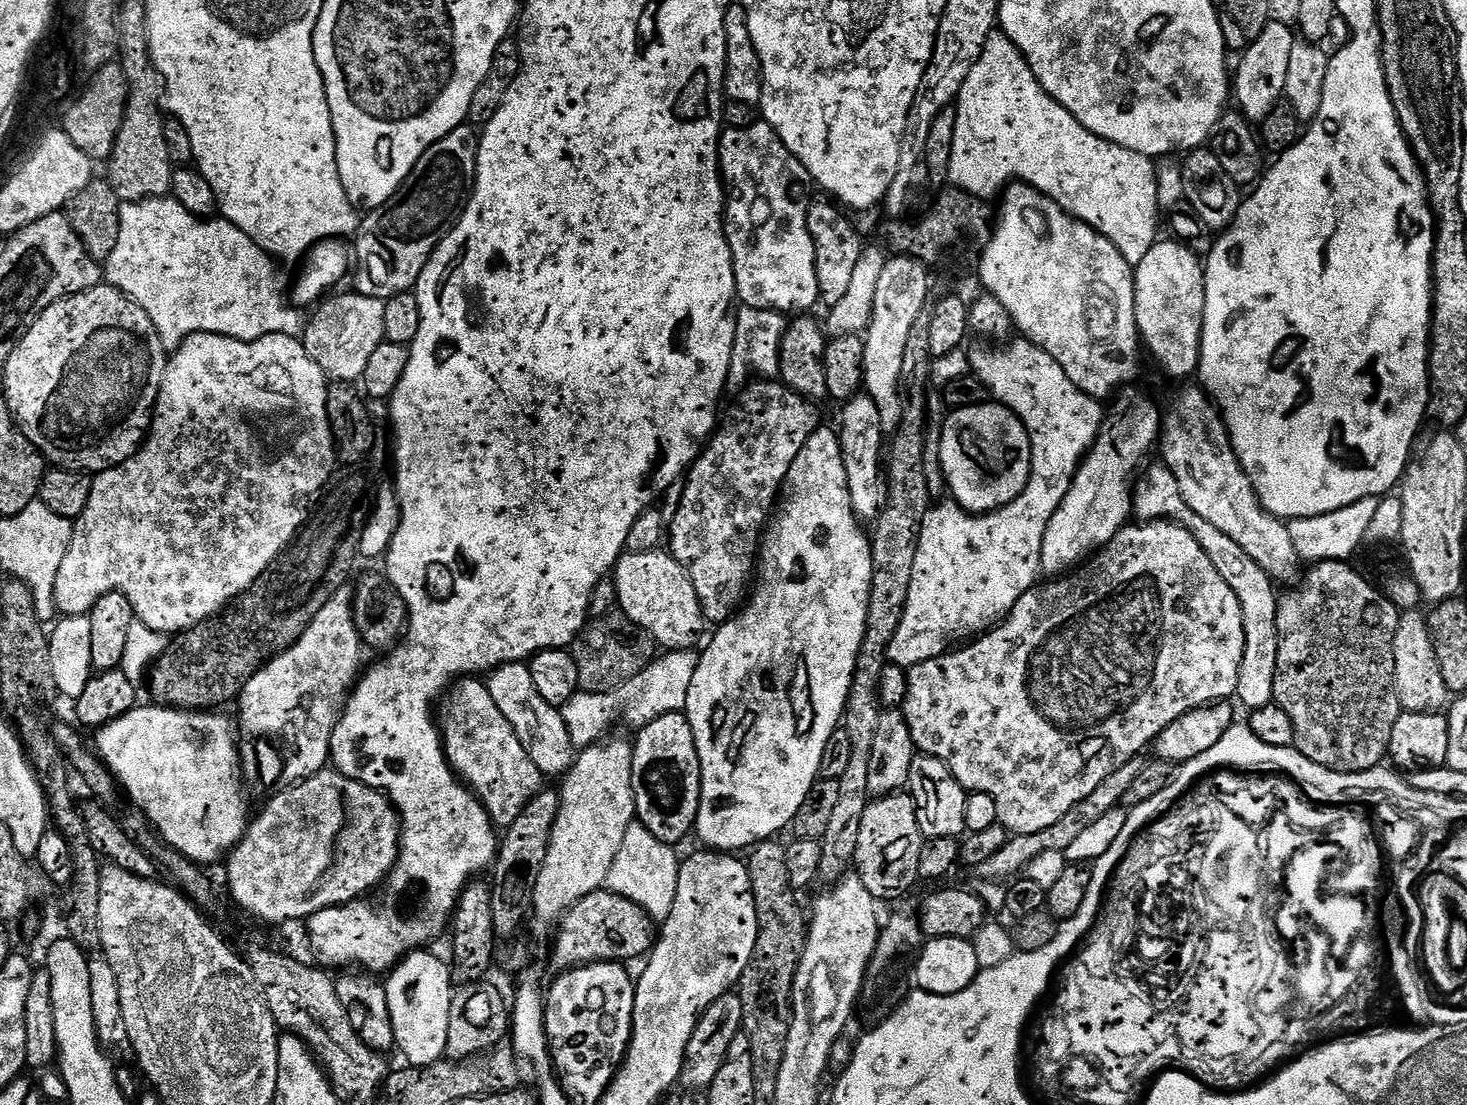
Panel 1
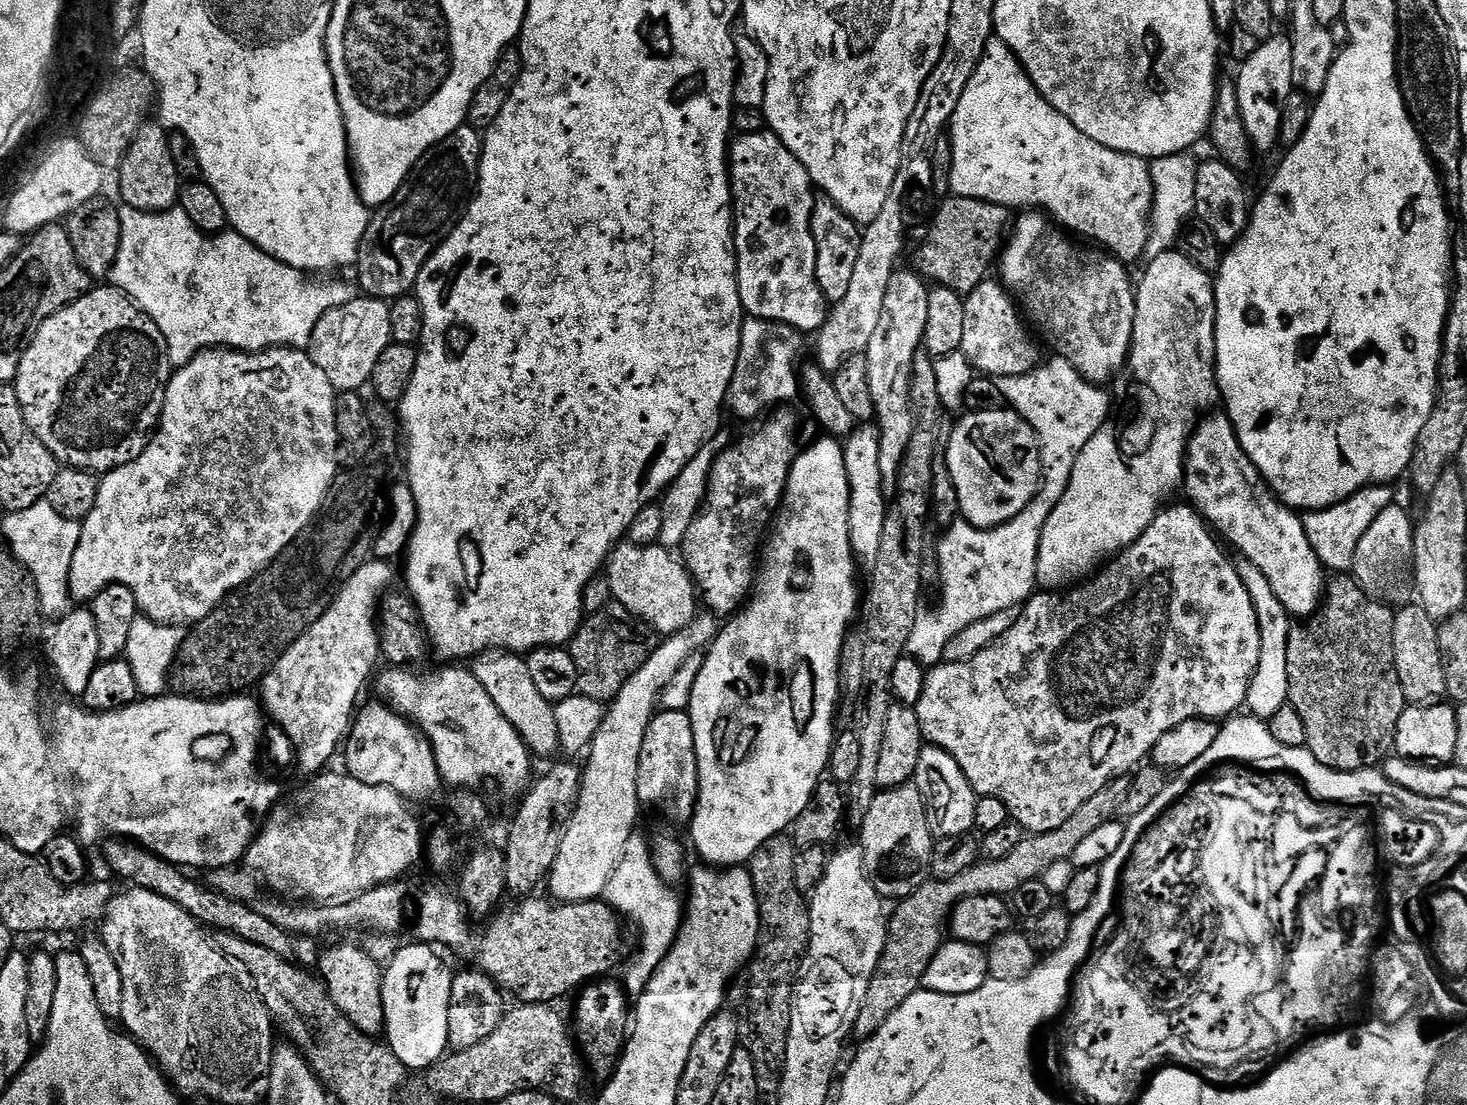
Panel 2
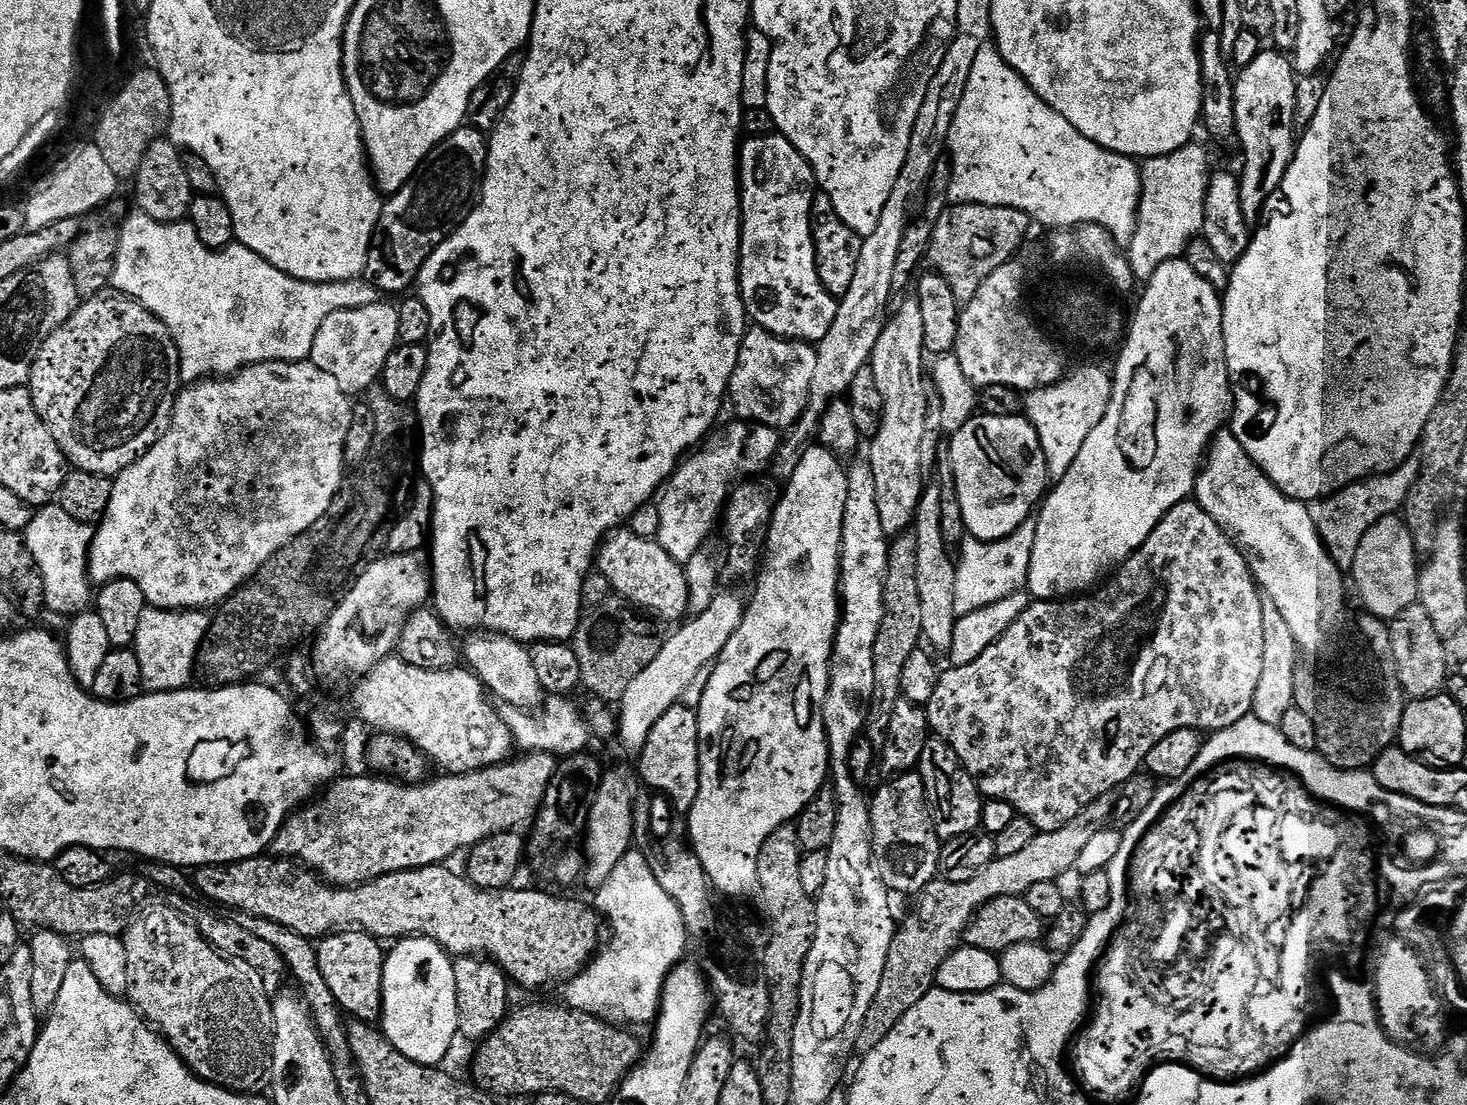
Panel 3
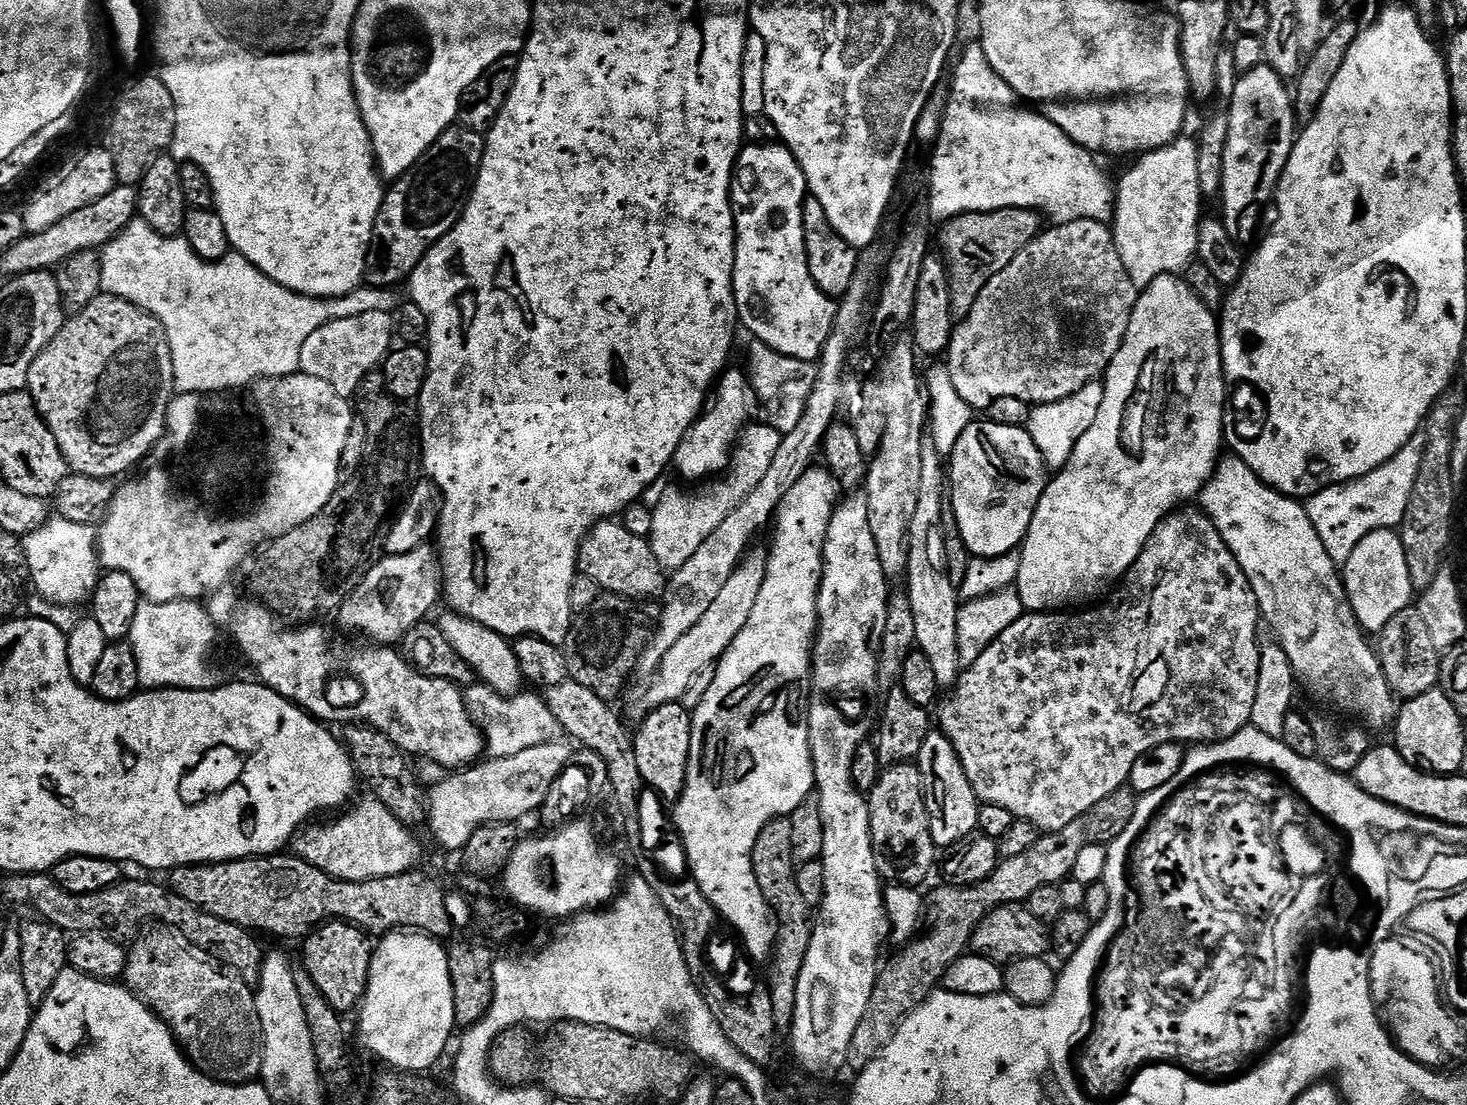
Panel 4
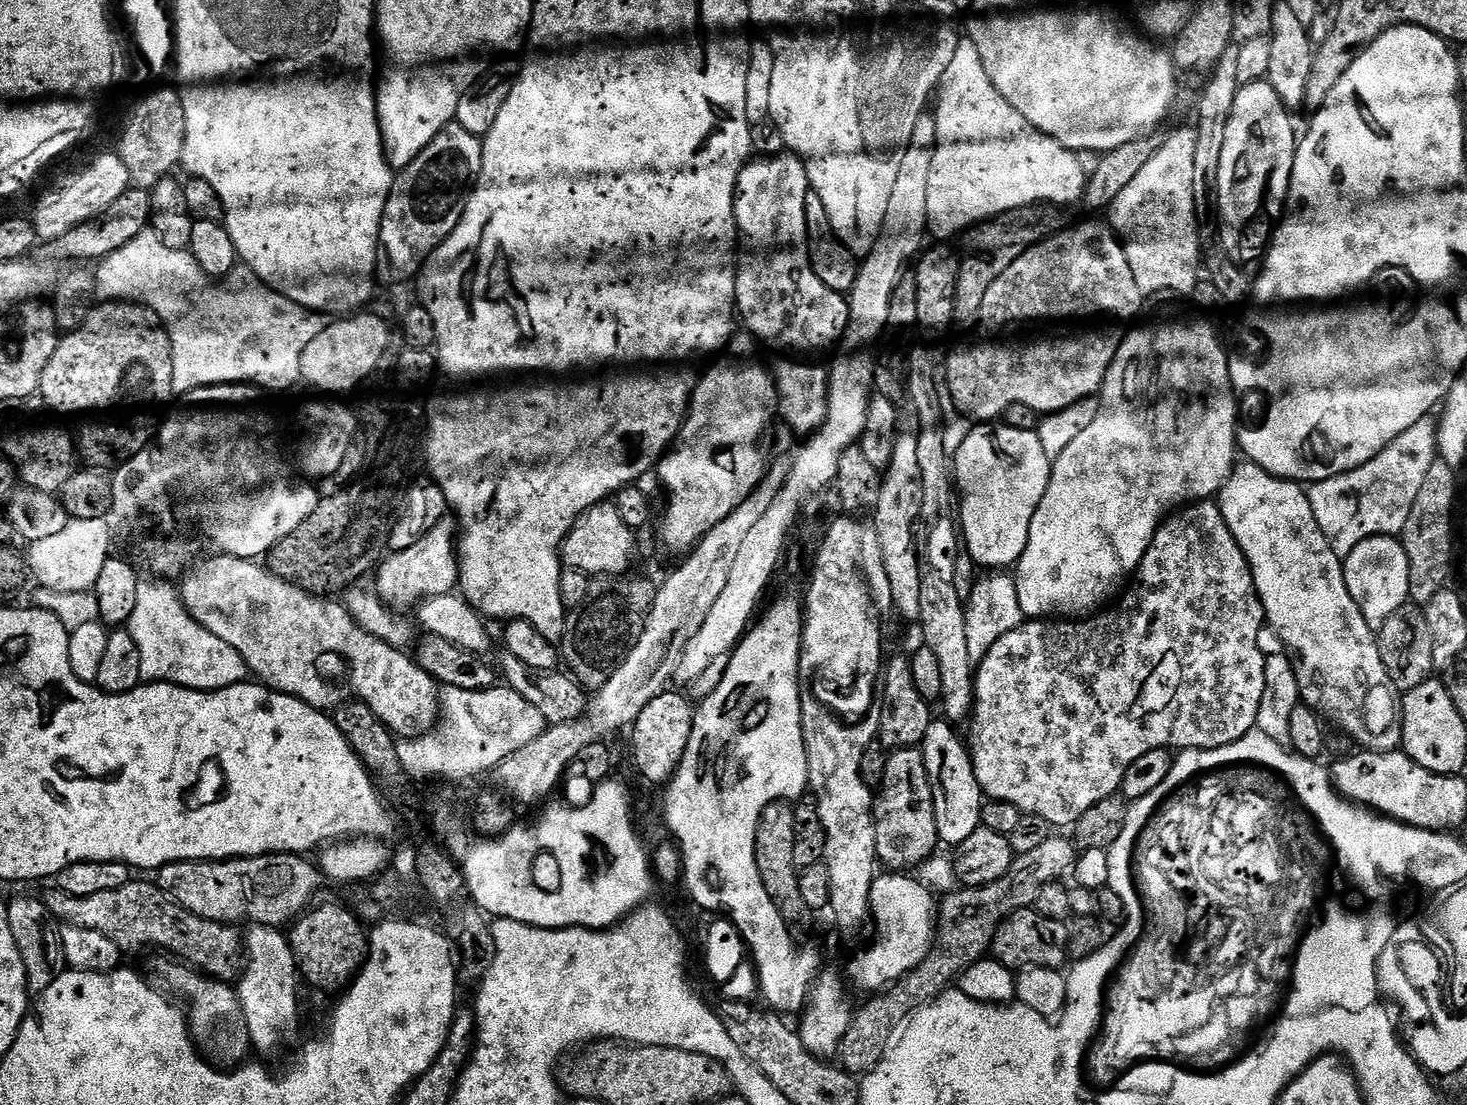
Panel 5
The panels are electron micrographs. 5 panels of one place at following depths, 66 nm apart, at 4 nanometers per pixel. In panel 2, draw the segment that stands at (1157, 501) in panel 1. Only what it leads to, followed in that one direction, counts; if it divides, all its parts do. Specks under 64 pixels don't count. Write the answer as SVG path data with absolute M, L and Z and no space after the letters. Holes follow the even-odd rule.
M1244 562L1239 565L1240 581L1244 586L1255 606L1256 617L1260 630L1260 662L1248 686L1245 700L1249 713L1261 721L1268 721L1279 709L1284 708L1288 701L1288 634L1289 627L1279 622L1282 609L1277 601L1277 596L1266 582L1266 578L1257 571L1253 564Z

